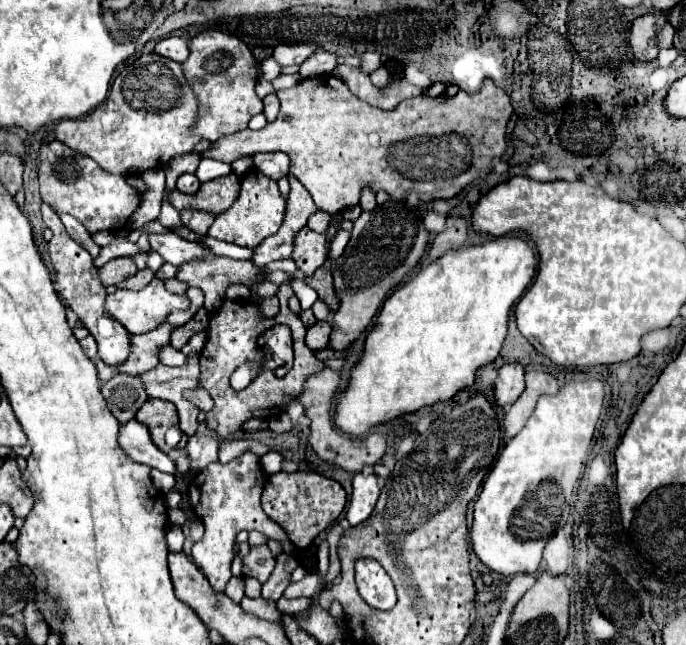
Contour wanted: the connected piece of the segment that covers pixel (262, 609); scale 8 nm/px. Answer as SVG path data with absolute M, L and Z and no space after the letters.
M262 596L260 598L242 598L240 606L248 614L254 614L254 616L258 616L262 620L268 620L268 622L282 624L282 612L276 608L274 600L266 600Z

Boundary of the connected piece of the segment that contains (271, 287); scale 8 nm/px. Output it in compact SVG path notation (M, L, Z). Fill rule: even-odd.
M268 280L260 282L260 284L256 284L256 286L252 286L252 288L250 288L252 296L258 296L258 298L262 298L262 296L270 298L276 294L276 290L278 290L278 284L274 284L274 282L270 282Z

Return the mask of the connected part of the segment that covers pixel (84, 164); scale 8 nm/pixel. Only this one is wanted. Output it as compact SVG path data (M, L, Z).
M58 140L44 144L40 148L40 194L42 200L52 206L58 214L72 214L82 226L94 234L100 230L114 230L128 222L128 218L136 211L136 199L132 195L138 194L124 176L116 176L104 172L92 158L74 152L72 148L64 146Z

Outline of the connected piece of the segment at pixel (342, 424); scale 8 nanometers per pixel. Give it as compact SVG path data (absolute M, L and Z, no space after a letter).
M512 234L492 238L480 246L450 250L422 268L410 282L398 286L384 302L372 332L366 336L364 352L350 370L346 390L336 394L334 424L338 430L350 436L362 436L380 424L434 406L436 402L446 402L454 398L456 392L470 388L476 380L476 370L498 356L506 338L510 308L534 278L536 264L538 258L530 242Z

